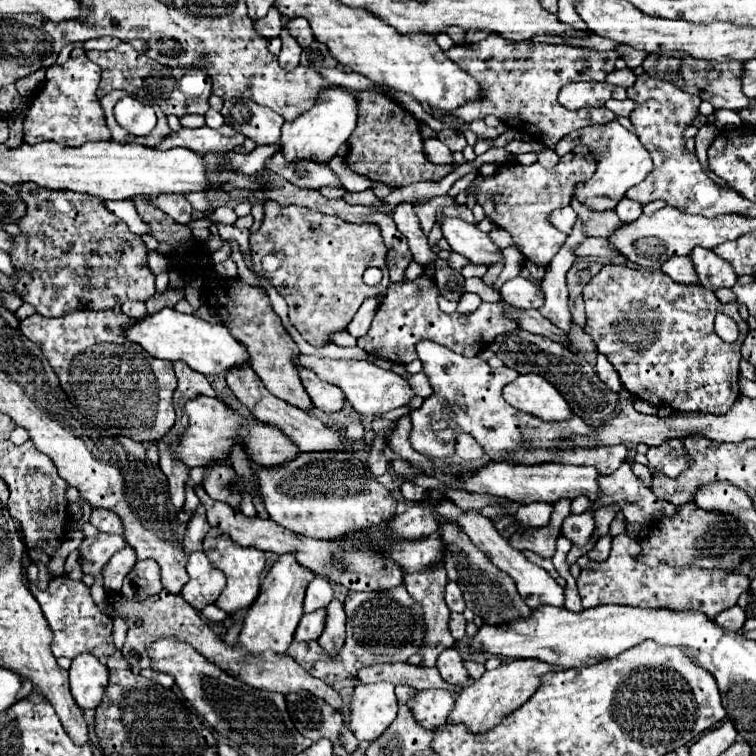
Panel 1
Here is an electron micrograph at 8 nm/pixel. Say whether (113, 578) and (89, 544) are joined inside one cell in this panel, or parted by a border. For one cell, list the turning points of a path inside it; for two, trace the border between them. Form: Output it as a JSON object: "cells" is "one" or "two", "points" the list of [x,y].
{"cells":"two","points":[[102,583],[101,572],[104,568],[104,565],[106,565],[106,563],[119,550],[122,550],[124,547],[127,546]]}

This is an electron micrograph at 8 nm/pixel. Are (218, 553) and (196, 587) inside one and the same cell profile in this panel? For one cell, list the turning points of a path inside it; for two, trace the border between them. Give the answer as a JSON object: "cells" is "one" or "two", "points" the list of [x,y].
{"cells":"two","points":[[203,552],[212,561],[214,567],[220,569],[227,579],[226,586],[215,603]]}

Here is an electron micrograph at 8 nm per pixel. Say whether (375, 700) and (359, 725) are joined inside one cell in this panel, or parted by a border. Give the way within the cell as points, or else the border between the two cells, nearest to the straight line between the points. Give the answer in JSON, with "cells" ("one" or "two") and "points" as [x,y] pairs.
{"cells":"one","points":[[368,715]]}

